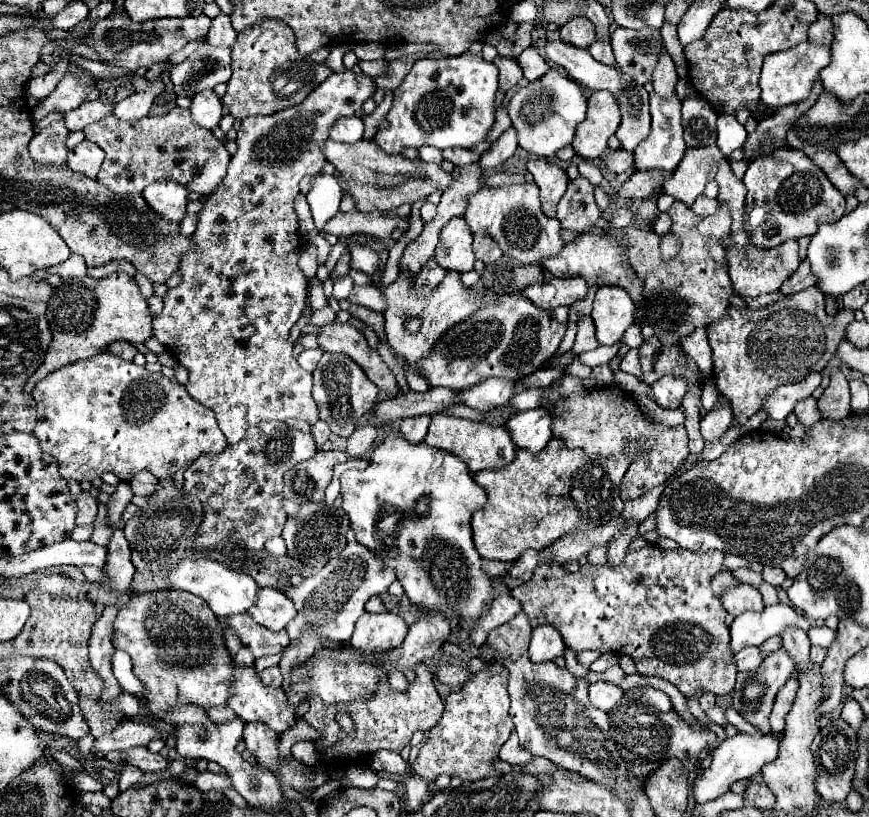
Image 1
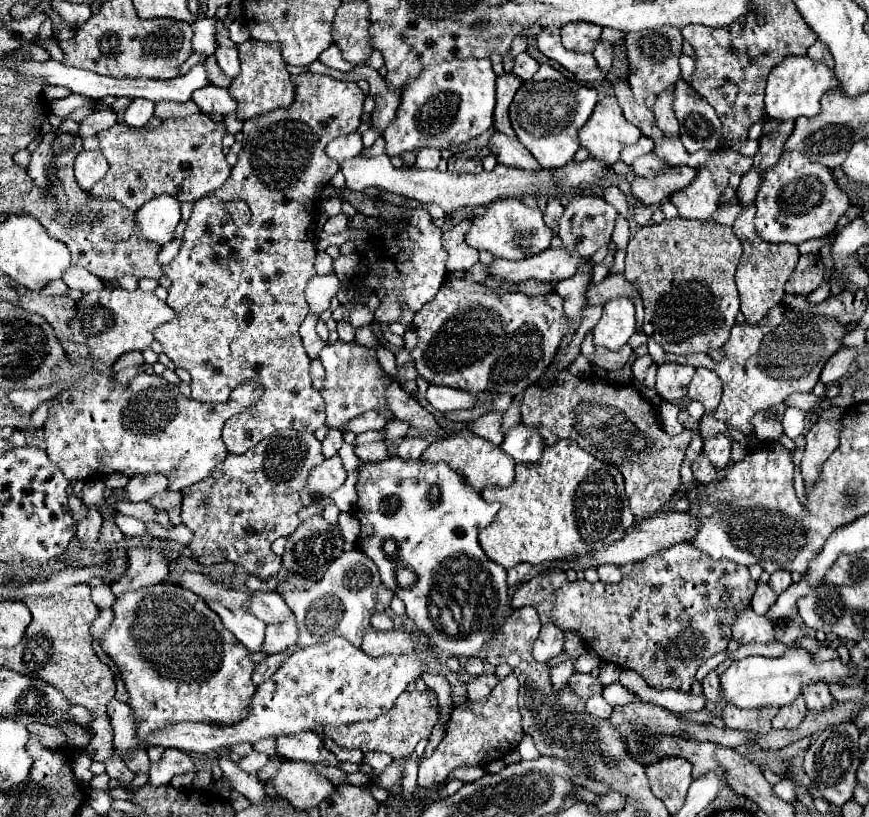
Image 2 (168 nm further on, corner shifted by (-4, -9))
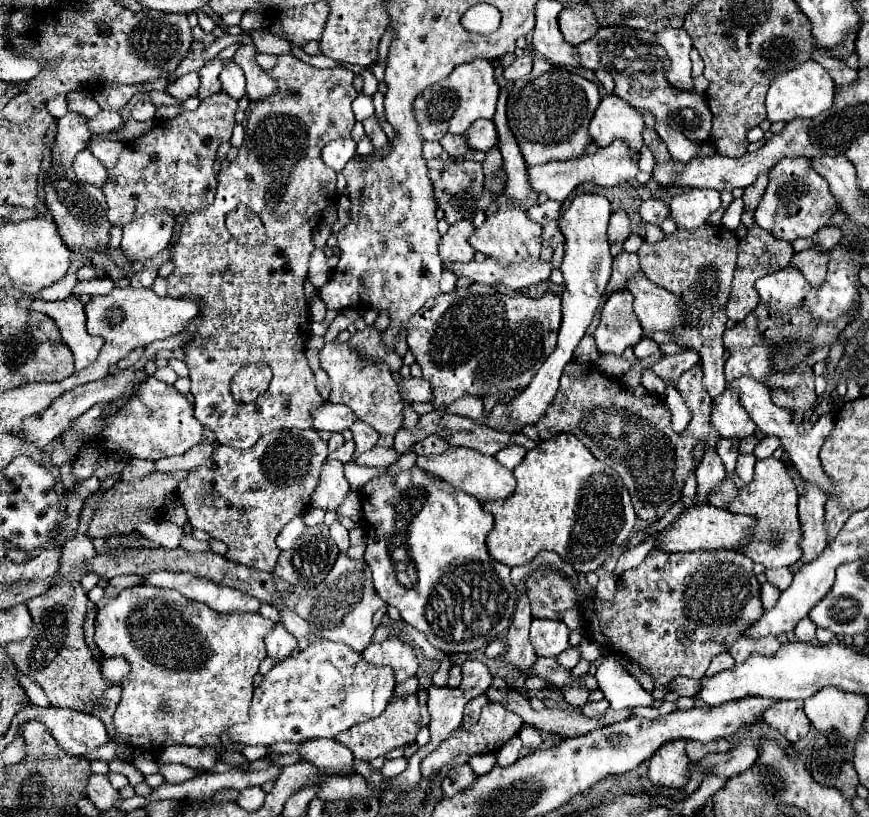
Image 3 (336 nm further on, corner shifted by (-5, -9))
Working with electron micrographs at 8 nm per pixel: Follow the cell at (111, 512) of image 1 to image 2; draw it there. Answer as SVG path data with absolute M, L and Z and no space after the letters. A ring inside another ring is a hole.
M139 475L139 477L131 479L123 491L125 491L127 501L137 503L137 501L145 501L151 495L161 493L165 489L167 489L167 477L163 477L163 475Z

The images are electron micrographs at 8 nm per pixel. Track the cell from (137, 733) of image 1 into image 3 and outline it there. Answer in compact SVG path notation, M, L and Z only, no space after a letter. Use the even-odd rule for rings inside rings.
M334 641L316 643L298 651L296 655L290 655L288 659L274 665L264 675L260 687L254 689L250 721L228 729L228 735L236 743L244 743L244 745L274 745L282 741L304 743L320 737L336 737L338 733L348 731L352 725L378 717L392 699L394 687L396 683L390 667L372 667L364 663L362 655L358 651L352 651L352 647L344 643L334 643Z

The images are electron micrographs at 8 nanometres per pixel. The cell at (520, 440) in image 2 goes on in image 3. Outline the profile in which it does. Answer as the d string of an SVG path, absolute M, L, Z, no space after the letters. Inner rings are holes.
M508 445L504 447L504 451L500 451L496 455L496 459L506 467L506 469L514 469L520 465L520 461L524 459L526 455L526 449L522 445Z

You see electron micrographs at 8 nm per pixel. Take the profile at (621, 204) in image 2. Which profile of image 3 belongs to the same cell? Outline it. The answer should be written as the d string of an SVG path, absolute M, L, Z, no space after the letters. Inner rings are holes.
M614 211L608 223L608 239L610 243L624 243L630 235L630 219L624 211Z

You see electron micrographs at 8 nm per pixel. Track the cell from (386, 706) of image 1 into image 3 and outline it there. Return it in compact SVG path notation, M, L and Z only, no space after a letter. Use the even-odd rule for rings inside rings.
M408 695L402 699L392 699L388 703L388 707L382 711L380 717L368 721L368 723L360 723L356 727L350 727L348 731L344 731L344 735L338 735L336 739L342 741L356 759L362 761L372 761L378 755L386 755L390 749L412 743L416 739L416 733L420 729L420 713L418 713L418 697L416 695Z

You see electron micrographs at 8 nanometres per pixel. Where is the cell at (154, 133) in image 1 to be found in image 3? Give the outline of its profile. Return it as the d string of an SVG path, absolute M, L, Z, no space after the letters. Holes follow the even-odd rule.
M214 93L206 97L198 109L182 111L178 117L168 121L158 121L142 137L126 141L114 167L114 175L108 177L102 187L110 207L110 223L124 227L144 213L170 211L174 215L188 215L210 205L214 201L218 183L212 169L216 151L232 137L236 107L238 101L230 95Z

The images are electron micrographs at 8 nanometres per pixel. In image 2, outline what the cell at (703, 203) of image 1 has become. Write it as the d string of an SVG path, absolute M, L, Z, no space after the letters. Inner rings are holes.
M729 205L729 207L723 207L723 209L717 209L713 215L711 215L711 221L715 223L725 223L725 225L731 225L735 221L739 213L739 205Z

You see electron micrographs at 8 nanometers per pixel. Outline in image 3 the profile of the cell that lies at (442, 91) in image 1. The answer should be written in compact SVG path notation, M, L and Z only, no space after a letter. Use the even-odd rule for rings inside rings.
M472 59L458 65L446 79L424 89L414 101L416 121L420 125L420 135L426 141L440 141L442 135L454 133L462 135L476 119L492 119L496 111L500 87L494 79L494 67L486 59Z

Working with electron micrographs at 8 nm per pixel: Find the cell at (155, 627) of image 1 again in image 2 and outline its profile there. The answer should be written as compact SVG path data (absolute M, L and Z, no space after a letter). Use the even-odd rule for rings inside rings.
M159 583L159 585L153 585L153 587L143 587L143 589L137 589L137 591L129 591L125 593L123 597L119 597L113 605L113 613L115 613L115 619L109 627L109 631L105 633L105 641L103 641L103 649L105 653L119 665L119 669L123 671L123 681L125 681L125 687L129 691L129 697L131 697L131 709L133 709L133 715L137 719L137 735L149 735L153 731L159 731L171 723L179 723L179 721L207 721L207 723L233 723L235 719L239 719L243 707L247 705L247 701L251 699L251 695L255 693L255 685L251 681L251 673L253 673L253 667L255 663L249 659L249 651L239 645L239 641L223 627L221 619L217 613L213 613L207 603L191 593L189 589L181 587L181 585L175 585L175 583Z

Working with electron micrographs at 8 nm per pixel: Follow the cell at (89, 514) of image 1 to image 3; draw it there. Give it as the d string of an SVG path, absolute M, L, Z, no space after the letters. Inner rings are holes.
M86 535L72 537L62 545L62 557L60 557L60 567L58 567L58 575L62 577L62 581L54 583L52 587L48 587L48 591L44 591L42 595L28 601L28 609L30 609L30 615L34 619L34 629L24 641L16 641L16 643L10 643L6 647L6 653L14 661L18 671L28 675L32 681L36 681L46 691L52 707L68 707L68 709L82 711L86 707L100 703L104 691L110 687L110 683L104 681L100 675L100 663L92 657L90 649L84 643L84 629L82 629L88 595L80 587L78 577L82 577L88 560L94 556L96 556L96 550L90 543L90 537L86 537Z

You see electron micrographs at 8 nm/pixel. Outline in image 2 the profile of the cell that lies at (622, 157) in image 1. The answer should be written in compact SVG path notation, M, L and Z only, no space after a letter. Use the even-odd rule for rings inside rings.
M649 153L649 155L643 155L643 157L635 159L635 163L631 165L631 171L637 177L651 177L651 175L657 175L657 171L663 171L665 167L667 165L661 159L655 159L655 155Z

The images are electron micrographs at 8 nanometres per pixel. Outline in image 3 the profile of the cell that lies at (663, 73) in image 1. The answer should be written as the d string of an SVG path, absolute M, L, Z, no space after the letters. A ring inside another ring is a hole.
M656 123L656 133L666 143L672 159L682 161L682 163L688 163L690 159L694 159L702 147L702 143L686 139L684 135L680 135L680 131L672 131L666 123Z

